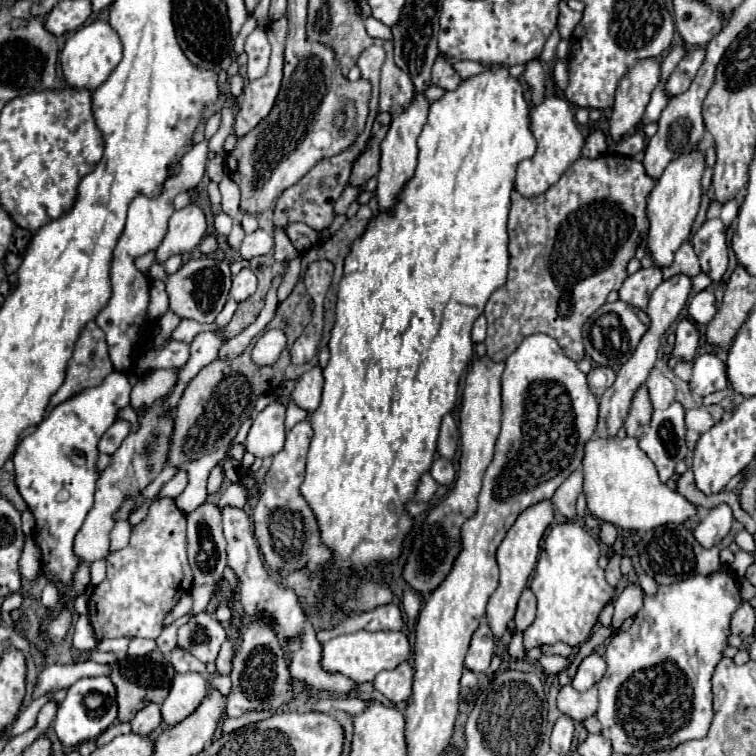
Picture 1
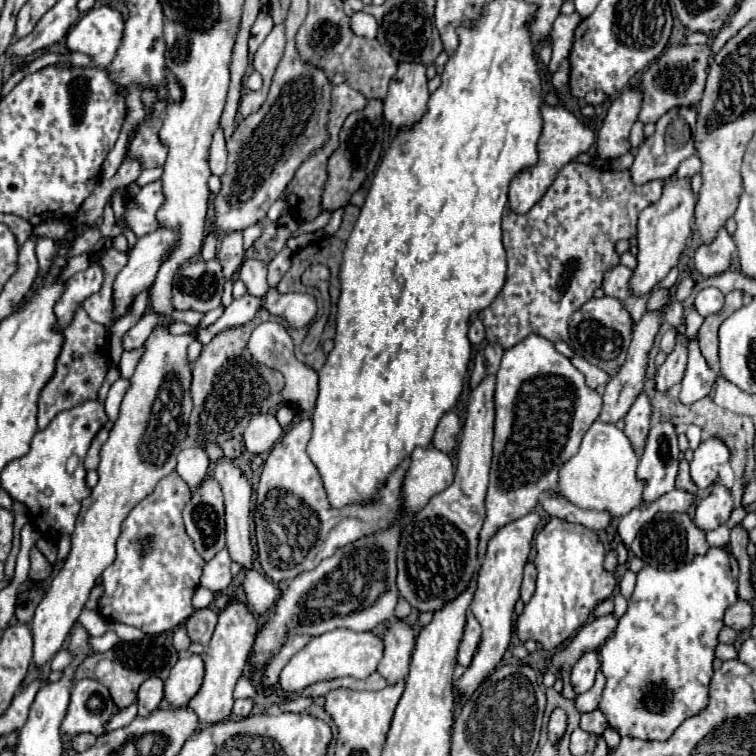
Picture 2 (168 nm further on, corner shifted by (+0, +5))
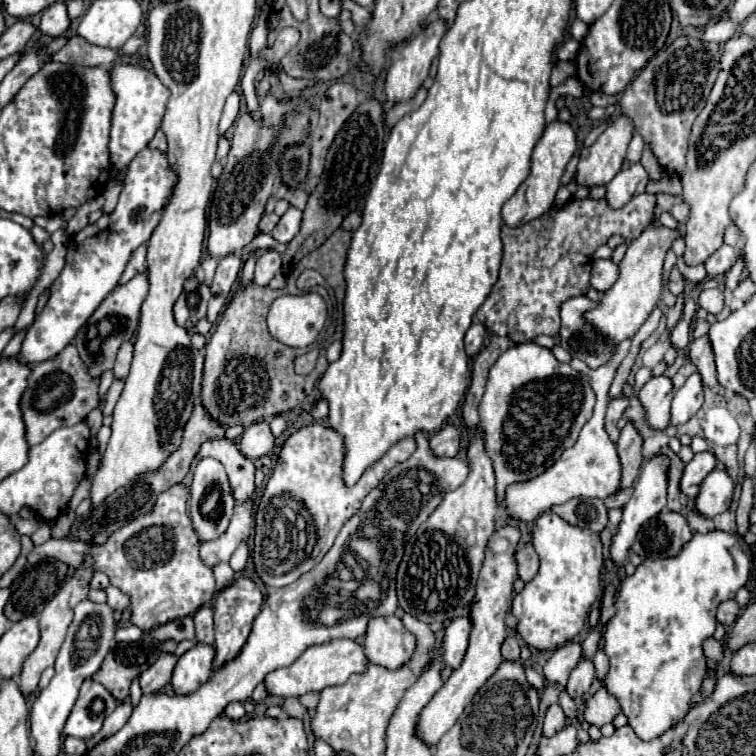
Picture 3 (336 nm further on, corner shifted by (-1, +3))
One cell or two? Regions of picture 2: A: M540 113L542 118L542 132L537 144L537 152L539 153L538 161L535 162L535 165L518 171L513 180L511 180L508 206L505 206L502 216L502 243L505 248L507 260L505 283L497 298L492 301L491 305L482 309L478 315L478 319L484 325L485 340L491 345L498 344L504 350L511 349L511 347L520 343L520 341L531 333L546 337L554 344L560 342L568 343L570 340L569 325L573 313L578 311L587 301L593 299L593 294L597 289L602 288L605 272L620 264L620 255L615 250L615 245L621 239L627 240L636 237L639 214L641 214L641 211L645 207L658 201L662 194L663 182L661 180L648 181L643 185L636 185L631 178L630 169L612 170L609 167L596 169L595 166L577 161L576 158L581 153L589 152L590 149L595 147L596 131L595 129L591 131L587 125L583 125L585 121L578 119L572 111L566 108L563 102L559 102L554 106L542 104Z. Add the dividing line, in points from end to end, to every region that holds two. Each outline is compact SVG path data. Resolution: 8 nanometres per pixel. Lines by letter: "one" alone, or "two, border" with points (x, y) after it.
A: two, border (575, 160), (567, 162), (556, 173), (542, 197), (529, 210), (519, 213), (507, 206)

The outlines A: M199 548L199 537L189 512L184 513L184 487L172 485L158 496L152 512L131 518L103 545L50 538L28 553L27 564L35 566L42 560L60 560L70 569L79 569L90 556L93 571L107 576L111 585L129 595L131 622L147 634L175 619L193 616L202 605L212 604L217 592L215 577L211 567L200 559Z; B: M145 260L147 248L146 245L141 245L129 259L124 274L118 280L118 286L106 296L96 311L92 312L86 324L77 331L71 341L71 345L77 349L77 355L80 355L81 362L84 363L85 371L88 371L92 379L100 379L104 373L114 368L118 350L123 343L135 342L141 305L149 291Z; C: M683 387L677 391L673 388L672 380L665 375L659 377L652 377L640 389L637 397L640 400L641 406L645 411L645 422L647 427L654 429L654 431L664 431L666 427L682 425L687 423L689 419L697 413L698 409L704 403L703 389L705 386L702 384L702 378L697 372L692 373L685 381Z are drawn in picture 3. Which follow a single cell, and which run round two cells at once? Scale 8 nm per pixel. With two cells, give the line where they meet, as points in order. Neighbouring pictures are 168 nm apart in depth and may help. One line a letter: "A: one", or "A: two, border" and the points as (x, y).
A: one
B: two, border (145, 271), (139, 272), (130, 280), (118, 286)
C: two, border (675, 391), (670, 402), (668, 419), (670, 425)

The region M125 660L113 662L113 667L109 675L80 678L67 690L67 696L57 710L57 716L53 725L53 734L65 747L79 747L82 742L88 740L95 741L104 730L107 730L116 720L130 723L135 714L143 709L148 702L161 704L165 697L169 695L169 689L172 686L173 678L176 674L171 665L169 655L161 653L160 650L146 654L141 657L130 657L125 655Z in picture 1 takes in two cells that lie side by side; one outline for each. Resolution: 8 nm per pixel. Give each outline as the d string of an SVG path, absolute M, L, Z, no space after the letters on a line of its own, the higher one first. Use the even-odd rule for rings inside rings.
M158 649L141 657L127 655L124 657L125 660L119 660L117 664L116 661L113 662L108 677L113 682L115 691L117 691L117 720L130 723L135 714L143 709L148 702L156 702L156 704L160 705L165 701L165 697L169 695L169 689L172 686L176 671L171 665L169 655L162 654Z
M108 675L80 678L67 690L67 696L57 710L53 734L65 747L79 747L82 742L95 741L104 730L118 719L117 691Z

